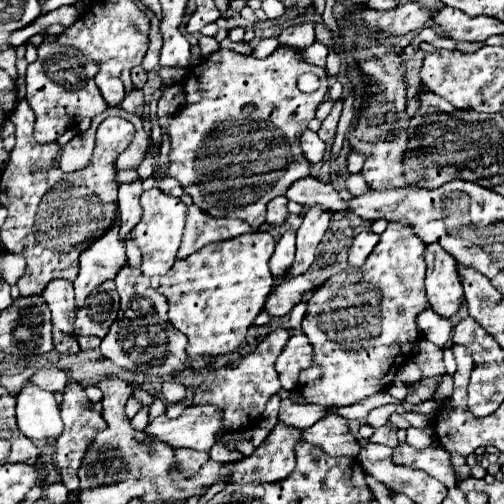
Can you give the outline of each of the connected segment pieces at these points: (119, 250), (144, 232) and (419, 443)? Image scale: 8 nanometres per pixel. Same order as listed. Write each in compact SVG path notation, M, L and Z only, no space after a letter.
M118 223L86 251L80 253L80 271L74 281L76 309L84 307L86 297L104 281L114 279L118 269L126 263L126 243L118 237Z
M158 189L144 191L140 197L144 215L142 221L134 227L132 239L136 241L140 253L142 253L142 273L152 277L152 275L164 275L170 271L176 259L176 251L182 241L182 231L184 231L184 219L186 219L186 205L178 197L168 197L160 193Z
M409 427L406 432L406 443L412 445L412 447L416 447L416 449L424 449L424 447L428 447L430 443L436 441L436 431L433 427L424 429Z

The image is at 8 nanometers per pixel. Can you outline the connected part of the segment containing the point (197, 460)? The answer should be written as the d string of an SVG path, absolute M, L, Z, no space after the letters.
M176 449L174 453L178 459L178 471L184 473L186 477L194 475L210 459L210 455L204 451L200 453L200 451L192 451L192 449Z

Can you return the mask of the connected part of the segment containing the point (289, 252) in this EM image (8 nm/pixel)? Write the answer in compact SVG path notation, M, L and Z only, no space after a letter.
M290 229L276 243L276 251L270 259L270 271L272 271L274 279L282 279L288 273L288 267L292 267L294 251L296 251L296 247L294 247L294 229Z

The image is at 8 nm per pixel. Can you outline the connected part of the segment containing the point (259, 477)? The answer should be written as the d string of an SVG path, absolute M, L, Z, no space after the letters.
M278 423L266 441L250 457L236 461L232 479L236 483L278 483L296 467L294 447L300 441L300 429Z

